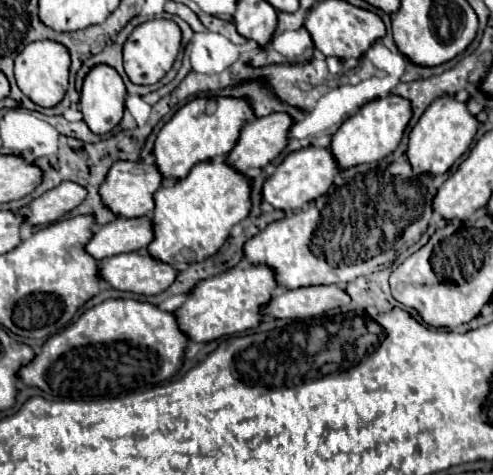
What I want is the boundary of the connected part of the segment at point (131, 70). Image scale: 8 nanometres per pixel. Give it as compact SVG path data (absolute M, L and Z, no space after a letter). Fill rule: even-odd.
M153 19L147 21L129 35L123 47L123 63L125 73L135 85L155 85L175 63L177 53L181 49L181 29L171 19Z

